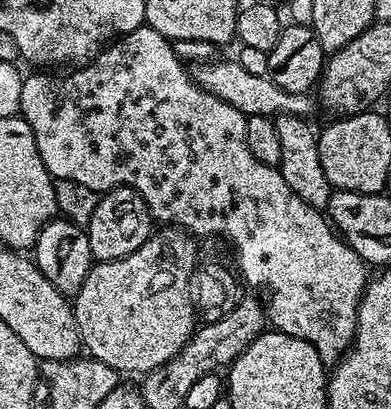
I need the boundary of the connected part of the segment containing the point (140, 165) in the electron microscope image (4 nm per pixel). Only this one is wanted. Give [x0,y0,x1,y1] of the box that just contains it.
[19,23,369,363]

